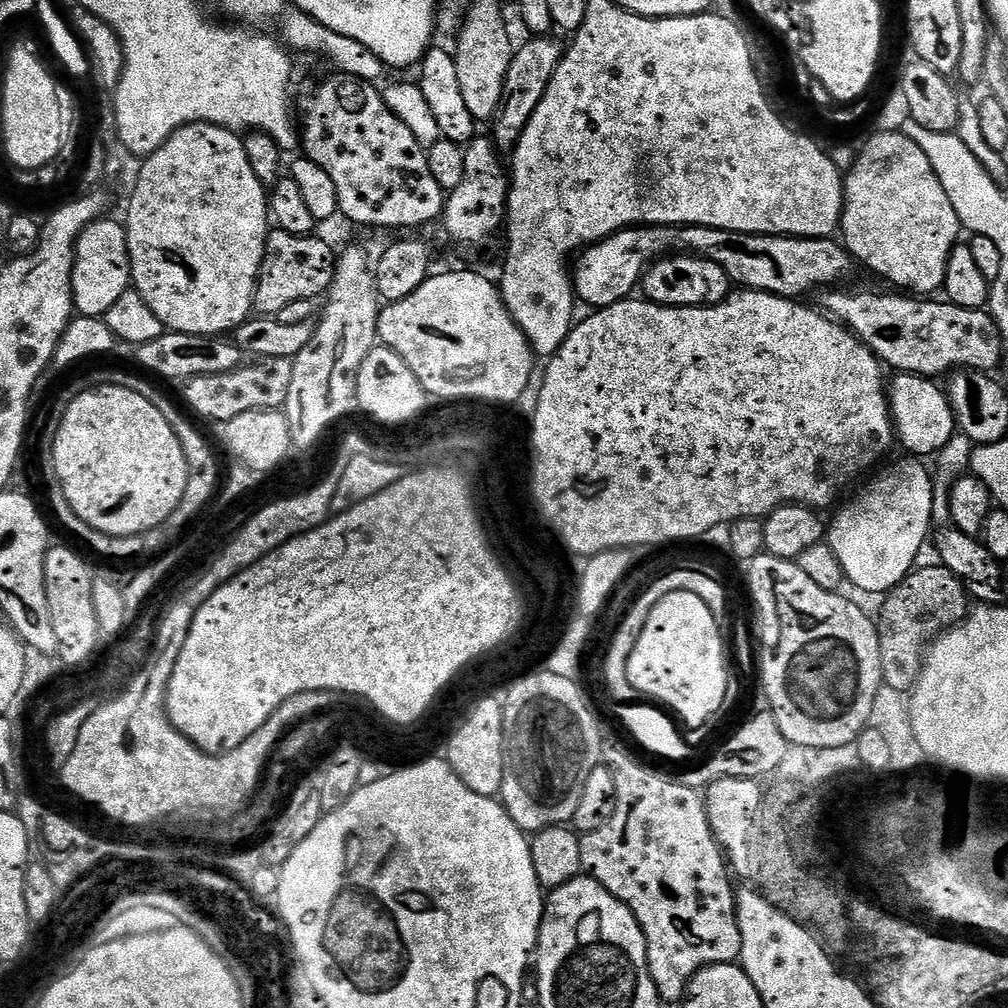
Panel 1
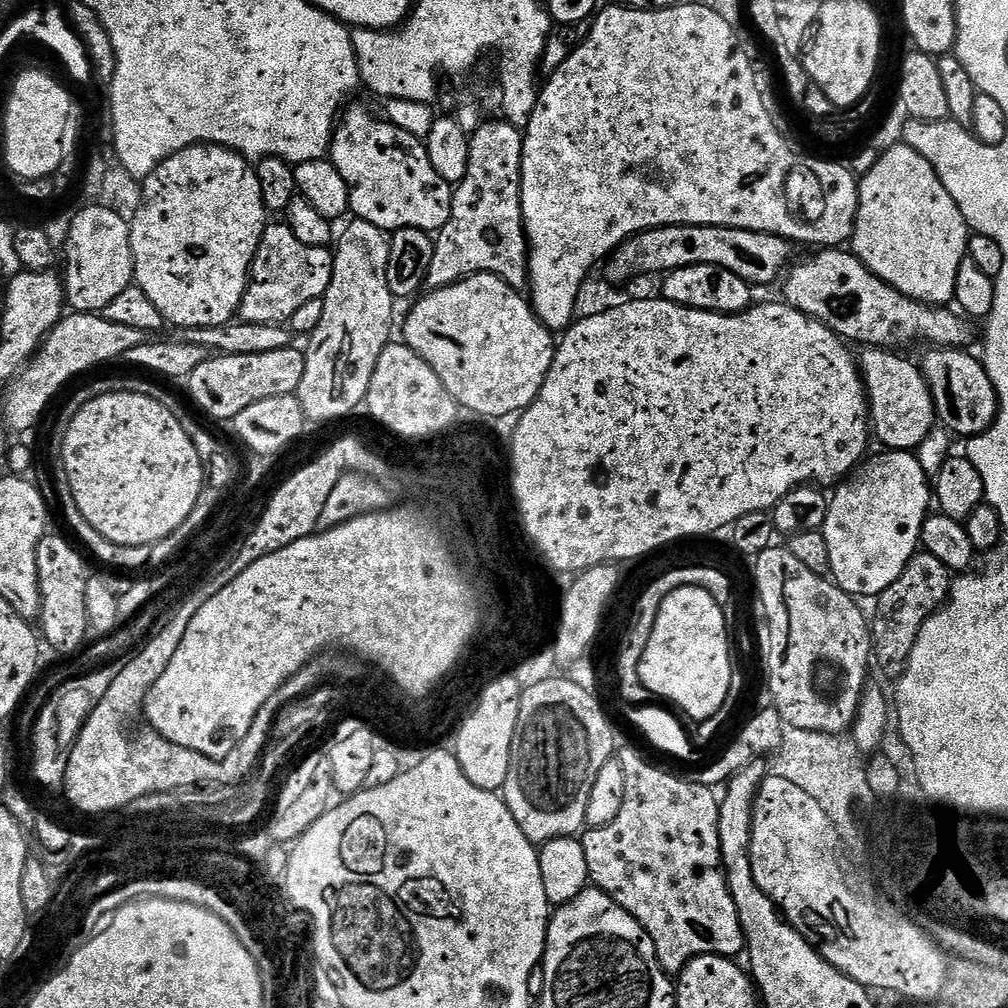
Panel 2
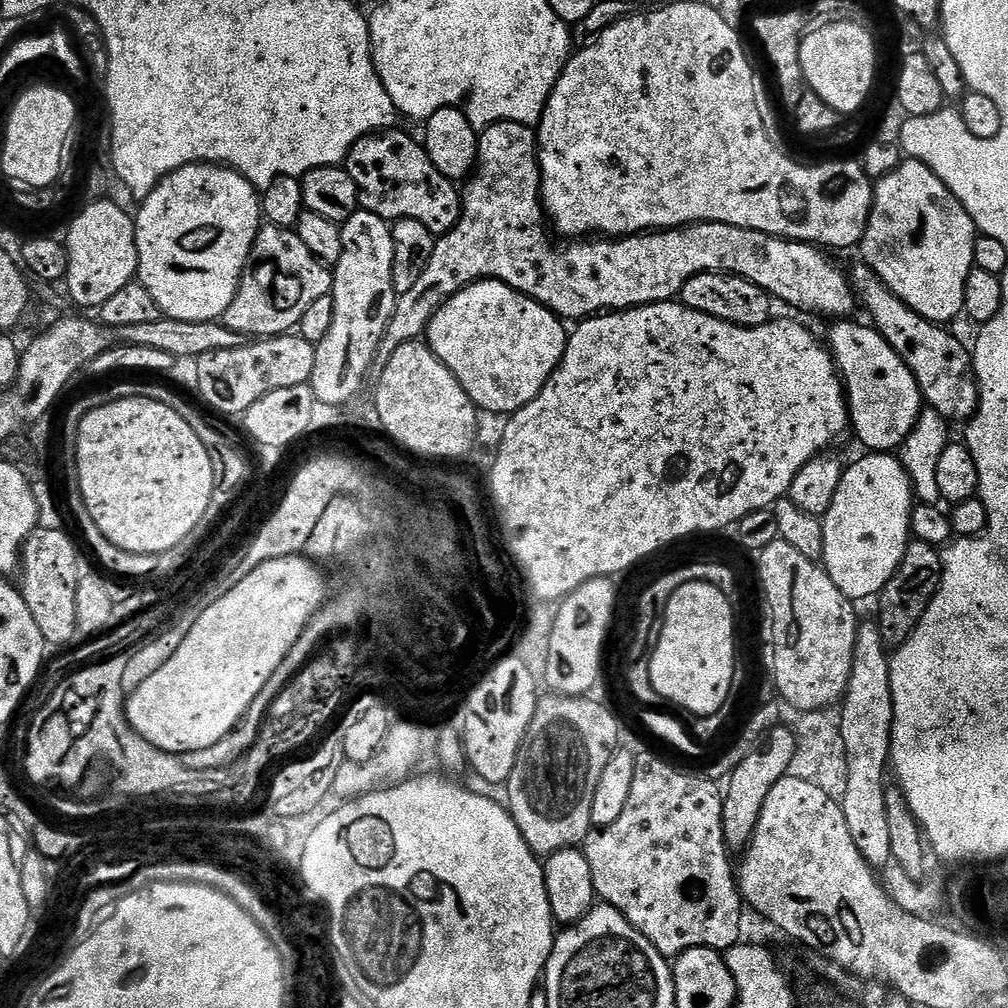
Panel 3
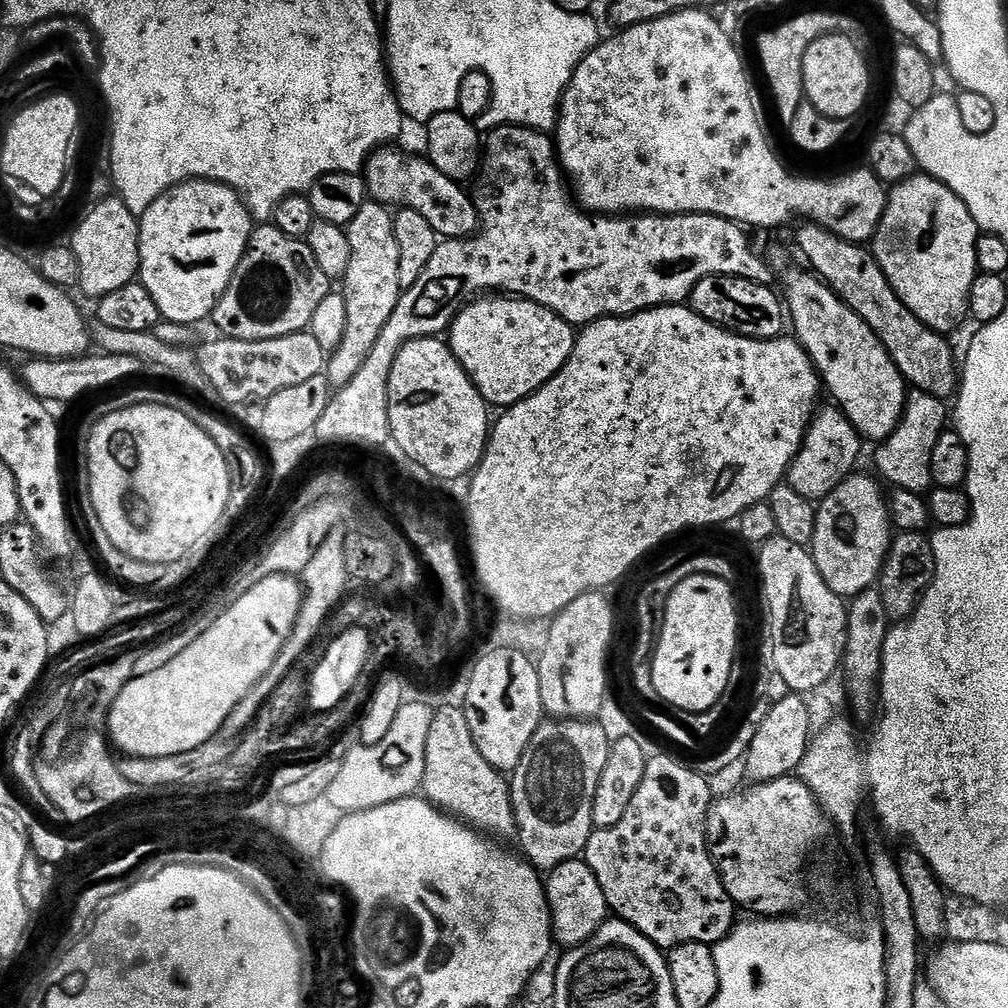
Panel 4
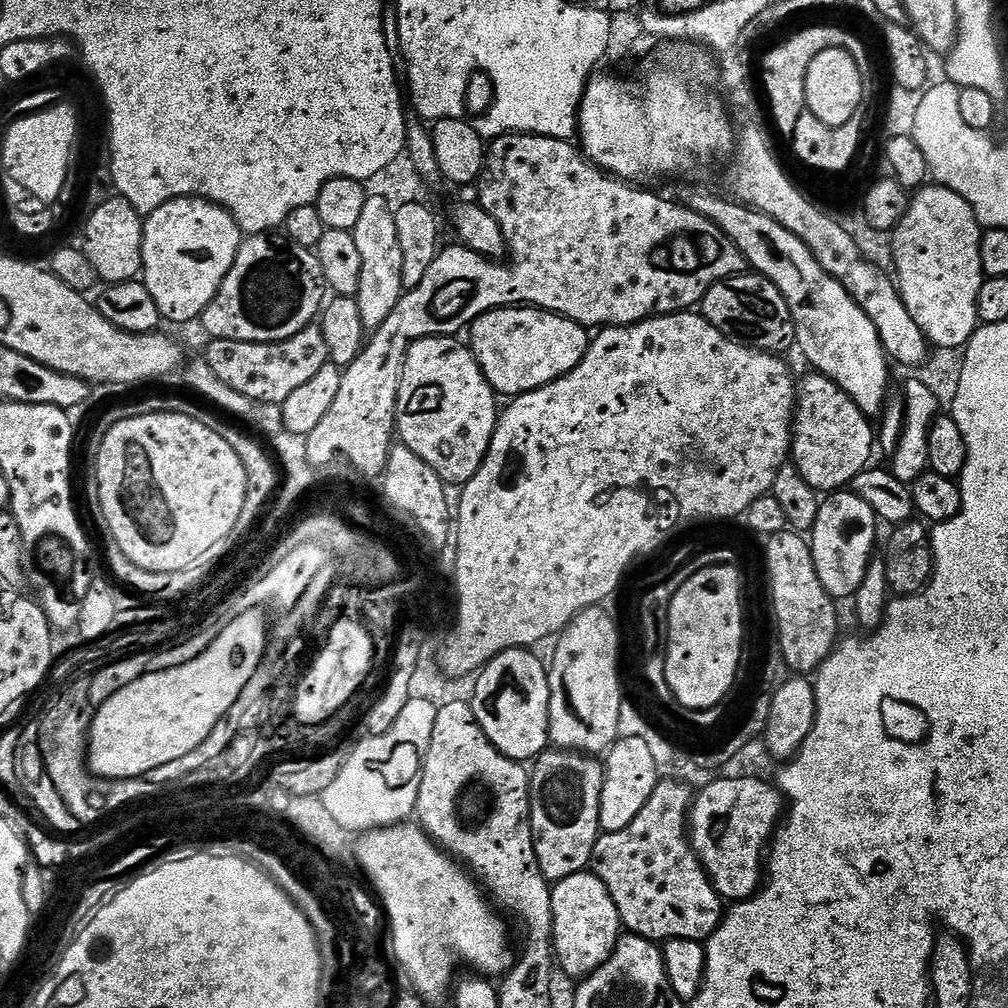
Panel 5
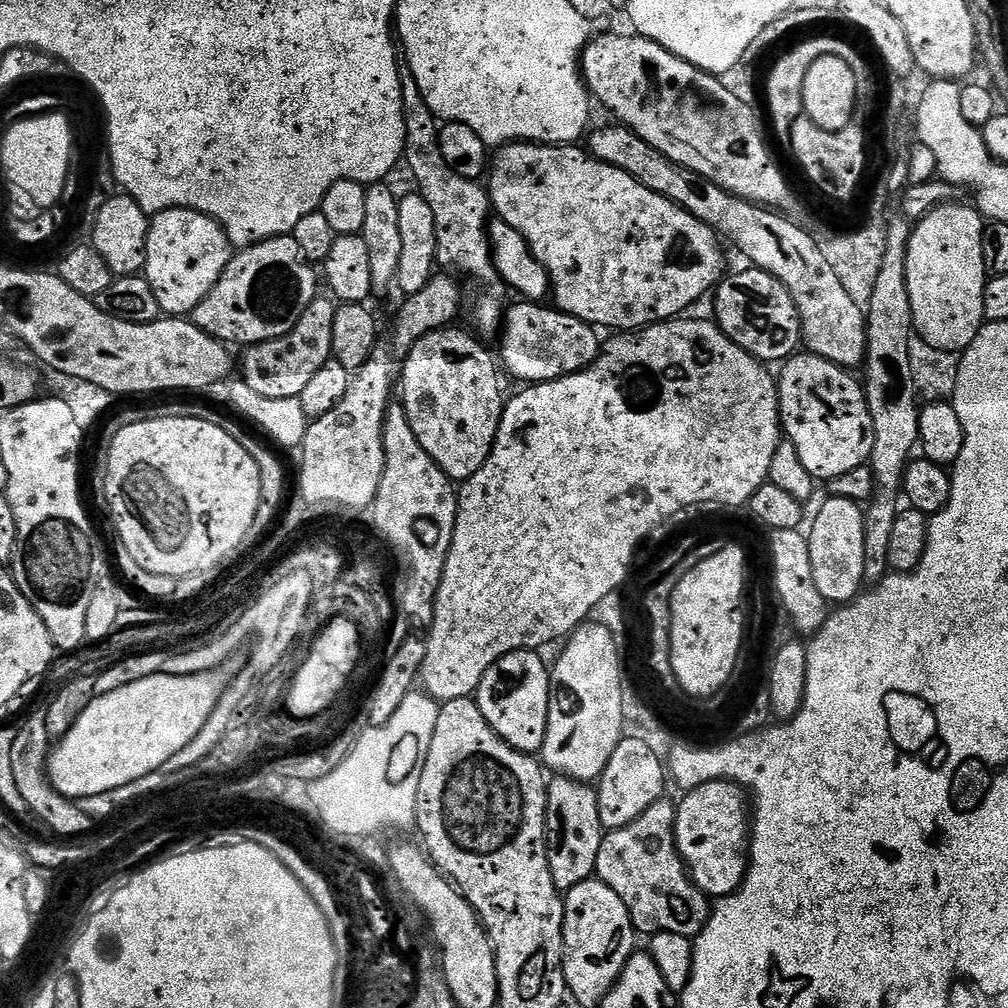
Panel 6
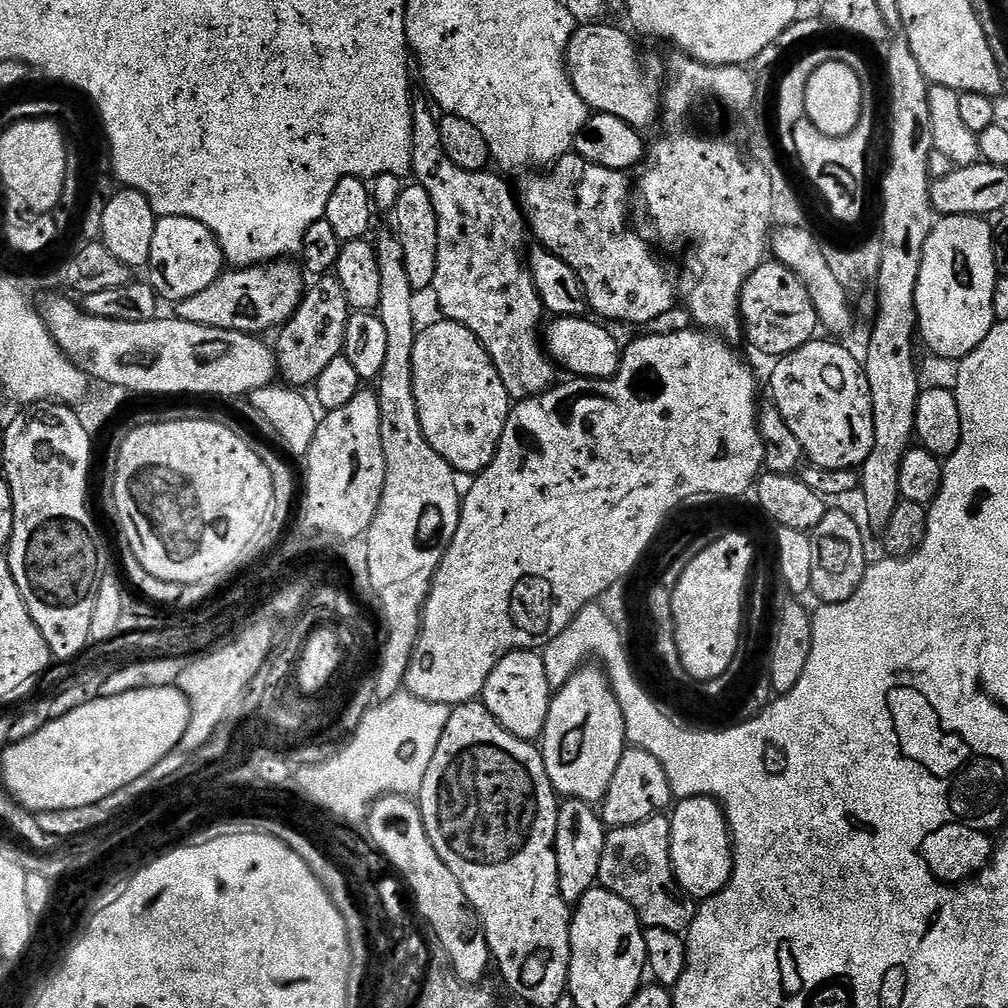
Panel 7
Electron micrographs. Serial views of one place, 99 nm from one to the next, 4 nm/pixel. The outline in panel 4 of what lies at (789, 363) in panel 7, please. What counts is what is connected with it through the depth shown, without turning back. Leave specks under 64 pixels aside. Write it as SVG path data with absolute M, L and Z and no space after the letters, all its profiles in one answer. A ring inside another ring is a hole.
M821 407L808 425L804 445L788 468L786 482L794 486L794 490L798 490L802 498L810 498L814 502L826 499L842 481L857 471L856 463L860 460L860 444L862 445L862 437L856 433L854 426L848 421L841 408Z

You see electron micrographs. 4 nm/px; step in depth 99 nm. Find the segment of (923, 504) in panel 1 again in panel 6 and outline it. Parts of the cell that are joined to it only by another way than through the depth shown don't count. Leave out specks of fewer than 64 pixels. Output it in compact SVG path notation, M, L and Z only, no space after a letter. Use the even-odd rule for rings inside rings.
M828 496L825 504L816 512L812 520L812 529L807 529L806 535L810 546L810 566L814 570L814 582L818 586L818 594L836 606L843 606L861 595L864 578L864 547L866 534L864 533L864 508L846 498Z

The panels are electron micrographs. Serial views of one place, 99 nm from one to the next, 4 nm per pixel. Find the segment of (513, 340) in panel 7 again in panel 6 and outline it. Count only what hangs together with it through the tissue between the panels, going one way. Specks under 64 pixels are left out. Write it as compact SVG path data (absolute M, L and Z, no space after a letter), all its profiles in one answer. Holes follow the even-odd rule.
M402 66L398 70L398 78L402 82L402 114L406 122L402 160L405 165L408 163L408 172L416 183L415 191L430 202L430 210L434 213L437 265L452 274L461 272L484 287L484 293L472 308L472 320L476 323L475 331L481 337L495 337L501 331L510 307L510 289L500 279L492 261L492 243L488 241L488 225L493 215L492 199L488 197L487 187L483 183L462 178L462 174L454 174L454 170L446 166L440 145L441 125L430 106L426 106L422 90L418 90L418 82L414 82L414 73Z

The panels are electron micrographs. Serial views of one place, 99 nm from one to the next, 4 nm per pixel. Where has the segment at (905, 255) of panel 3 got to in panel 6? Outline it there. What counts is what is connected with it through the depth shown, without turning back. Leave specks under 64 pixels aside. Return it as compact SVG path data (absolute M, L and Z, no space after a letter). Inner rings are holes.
M953 202L951 204L940 204L934 210L930 210L930 214L926 214L922 219L915 221L912 228L912 237L908 239L908 254L907 254L907 282L910 290L910 310L912 311L912 327L914 332L925 339L926 342L938 350L954 352L957 354L963 353L964 349L970 346L970 342L974 342L974 338L980 333L986 321L984 319L984 288L989 282L988 271L986 270L986 262L982 254L982 238L986 221L975 207L960 204L961 202Z

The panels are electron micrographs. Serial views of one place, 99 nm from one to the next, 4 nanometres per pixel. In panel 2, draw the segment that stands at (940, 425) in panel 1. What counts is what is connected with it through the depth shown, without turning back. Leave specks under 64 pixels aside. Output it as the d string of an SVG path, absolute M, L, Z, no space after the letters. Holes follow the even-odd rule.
M865 347L864 353L859 353L858 367L861 376L864 377L864 391L868 393L868 415L870 428L878 439L884 443L883 447L897 452L910 452L916 450L923 439L930 434L932 428L937 427L936 407L932 401L932 395L928 384L924 380L924 374L915 363L911 364L906 357L900 356L899 351L886 348Z

